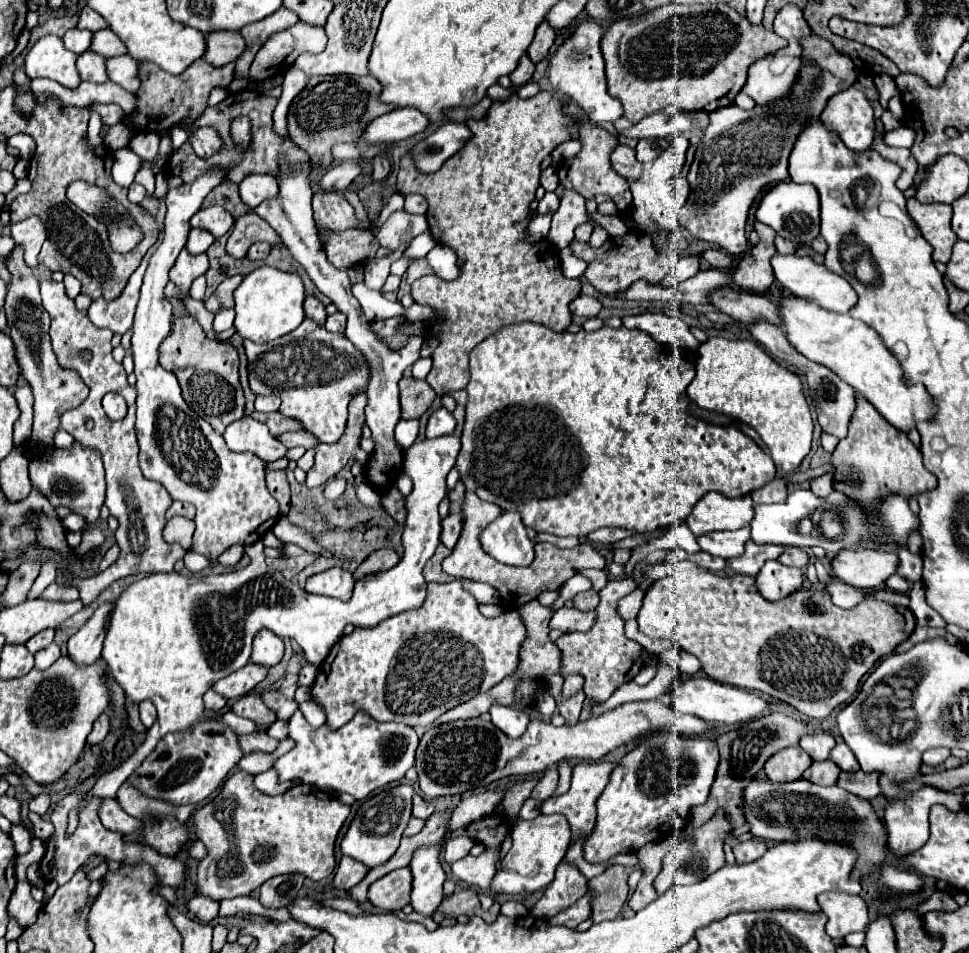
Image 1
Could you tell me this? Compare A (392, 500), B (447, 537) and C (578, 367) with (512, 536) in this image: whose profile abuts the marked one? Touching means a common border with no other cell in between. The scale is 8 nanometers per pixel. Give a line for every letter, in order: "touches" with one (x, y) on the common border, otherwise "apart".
A: apart
B: apart
C: touches (519, 513)

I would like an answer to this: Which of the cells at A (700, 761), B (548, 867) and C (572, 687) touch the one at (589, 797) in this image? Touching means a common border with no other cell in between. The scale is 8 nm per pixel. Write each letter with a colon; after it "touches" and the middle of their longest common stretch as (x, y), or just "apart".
A: touches (597, 800)
B: touches (565, 817)
C: apart

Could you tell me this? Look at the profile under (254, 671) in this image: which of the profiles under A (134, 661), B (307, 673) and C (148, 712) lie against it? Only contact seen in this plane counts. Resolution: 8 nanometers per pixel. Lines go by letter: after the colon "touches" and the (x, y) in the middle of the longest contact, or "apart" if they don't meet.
A: touches (230, 673)
B: apart
C: apart

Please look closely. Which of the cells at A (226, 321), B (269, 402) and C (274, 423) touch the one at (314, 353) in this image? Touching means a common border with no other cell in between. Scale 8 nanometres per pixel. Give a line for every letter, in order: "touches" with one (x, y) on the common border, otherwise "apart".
A: apart
B: touches (280, 400)
C: touches (291, 419)

